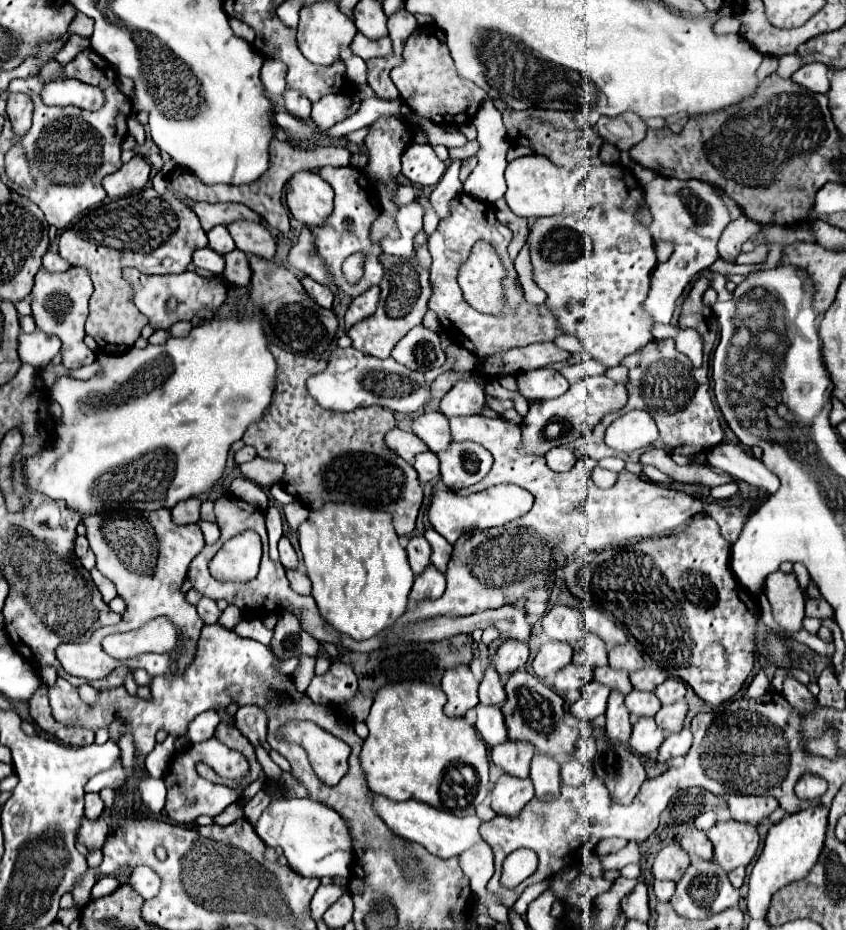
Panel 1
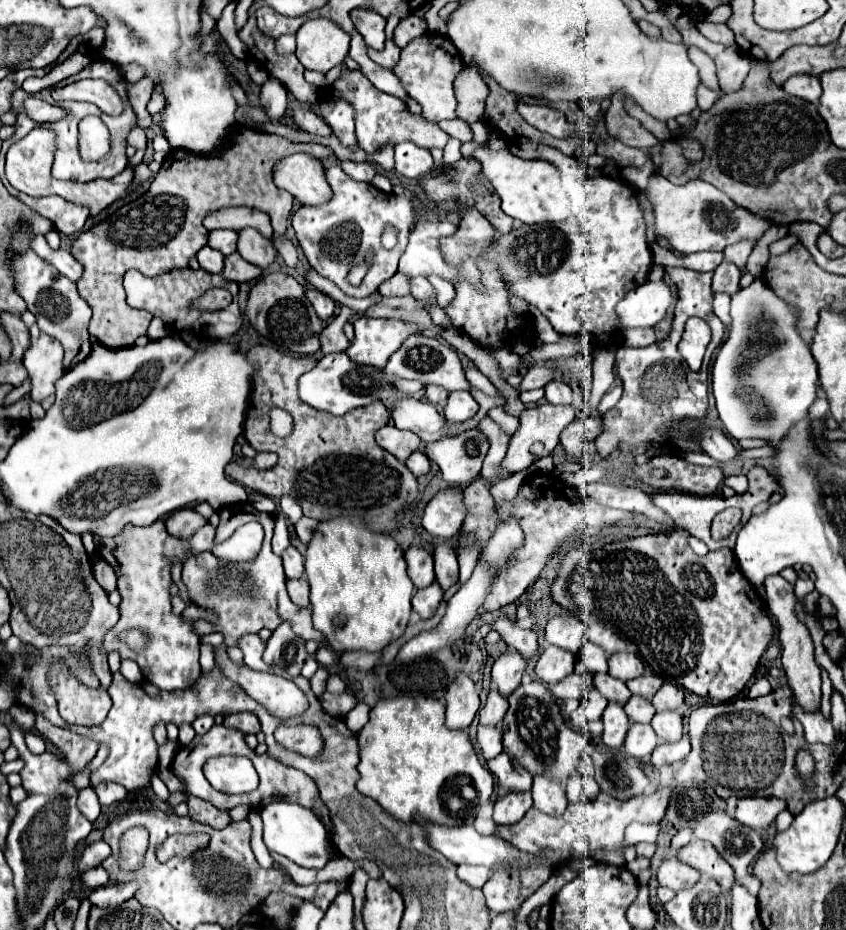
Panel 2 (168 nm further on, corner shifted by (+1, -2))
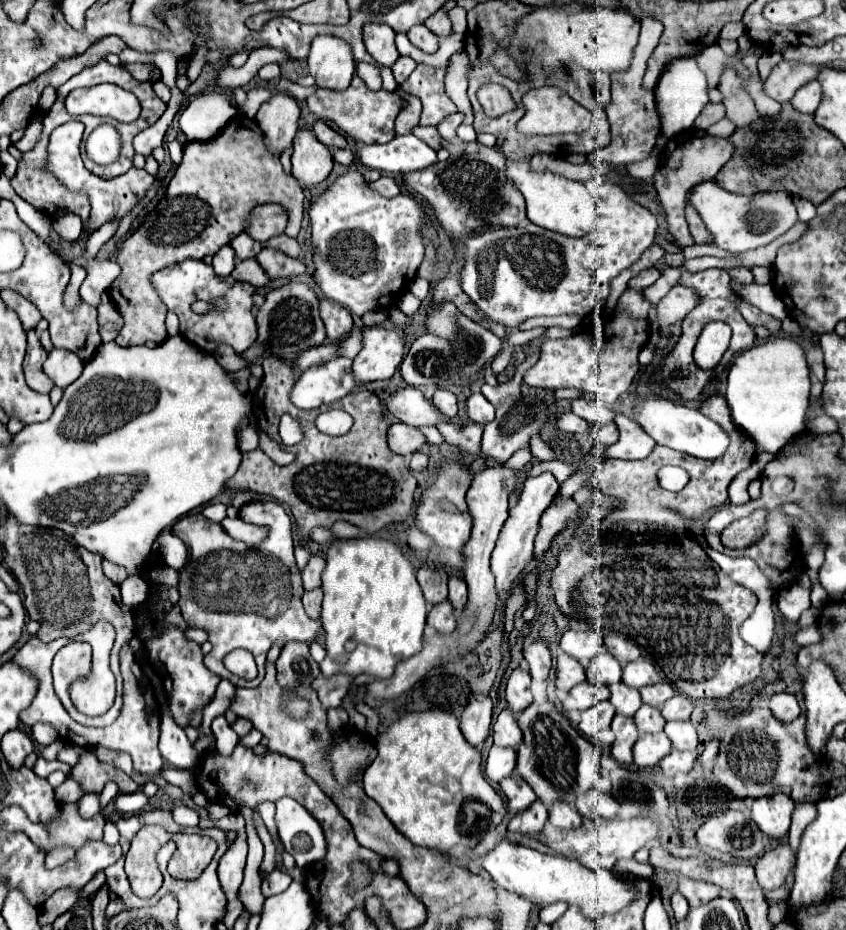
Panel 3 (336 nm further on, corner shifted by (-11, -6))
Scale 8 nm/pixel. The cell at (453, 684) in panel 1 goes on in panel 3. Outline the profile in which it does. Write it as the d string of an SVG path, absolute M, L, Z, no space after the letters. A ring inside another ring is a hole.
M474 695L460 717L460 731L472 747L480 747L490 733L492 701L486 695Z

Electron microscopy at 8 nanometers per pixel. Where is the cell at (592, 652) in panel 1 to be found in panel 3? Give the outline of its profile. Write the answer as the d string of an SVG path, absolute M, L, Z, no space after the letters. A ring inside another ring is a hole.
M602 649L590 663L588 667L588 681L592 685L612 685L612 683L620 683L622 675L622 667L620 663L606 651Z

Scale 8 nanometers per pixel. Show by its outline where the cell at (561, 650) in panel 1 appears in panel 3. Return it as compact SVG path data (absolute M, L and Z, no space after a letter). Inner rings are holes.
M560 653L556 665L556 687L560 691L570 691L574 685L586 681L586 669L570 655Z

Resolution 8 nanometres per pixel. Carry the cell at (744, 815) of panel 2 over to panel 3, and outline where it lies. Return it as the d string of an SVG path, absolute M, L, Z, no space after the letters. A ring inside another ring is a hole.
M772 795L760 797L752 805L752 821L760 827L760 831L772 839L780 839L790 829L790 815L794 809L794 801L788 795Z

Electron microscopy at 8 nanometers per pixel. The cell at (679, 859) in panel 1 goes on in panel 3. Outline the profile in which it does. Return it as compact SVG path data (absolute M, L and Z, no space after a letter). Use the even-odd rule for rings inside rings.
M682 877L678 883L678 891L686 897L690 907L700 907L704 903L710 903L712 899L720 897L720 887L704 881L694 881L688 877Z

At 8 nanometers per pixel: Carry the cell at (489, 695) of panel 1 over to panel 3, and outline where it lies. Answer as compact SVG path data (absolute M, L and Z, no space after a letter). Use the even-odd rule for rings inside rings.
M504 709L498 715L498 719L494 723L494 735L492 737L494 737L494 745L498 745L498 747L516 749L522 743L522 731L520 731L514 715L508 709Z

